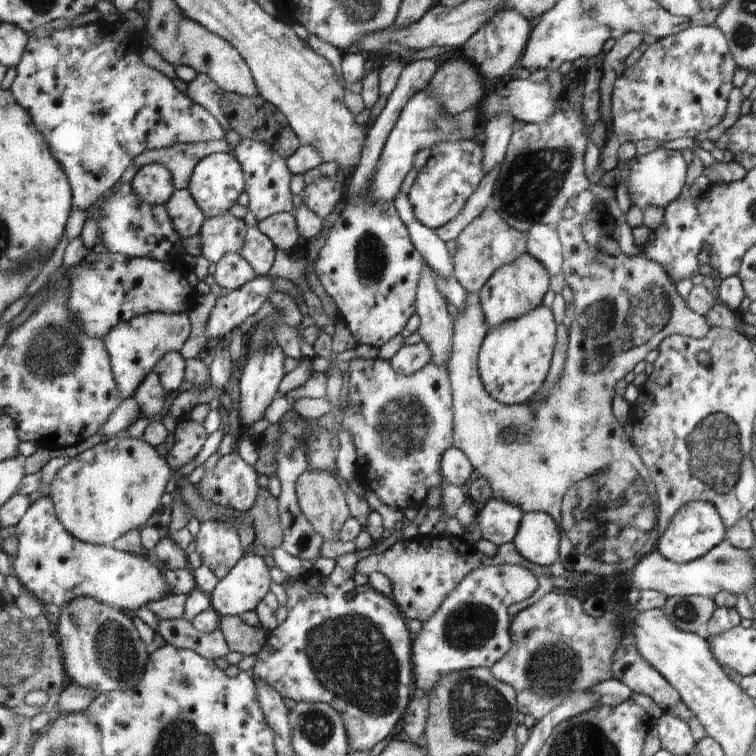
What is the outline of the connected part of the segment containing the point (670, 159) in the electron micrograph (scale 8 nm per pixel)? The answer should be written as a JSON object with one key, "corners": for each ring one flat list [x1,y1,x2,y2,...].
{"corners":[[659,147,645,156,636,155,624,164,619,161,617,168,622,175,619,181,625,180,628,182,632,205,641,211,650,208,650,206,666,209,668,204,677,200,686,184,688,162,685,159,686,155,684,153]]}

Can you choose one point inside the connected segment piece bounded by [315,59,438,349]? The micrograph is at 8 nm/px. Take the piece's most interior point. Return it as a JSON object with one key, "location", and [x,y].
{"location":[369,266]}

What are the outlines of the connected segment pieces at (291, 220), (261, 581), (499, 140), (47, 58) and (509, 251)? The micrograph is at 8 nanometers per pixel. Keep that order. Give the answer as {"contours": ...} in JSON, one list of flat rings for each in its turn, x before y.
{"contours":[[[282,212,257,221,258,230,274,242,276,249,288,253,298,243,300,232,298,232,297,219,292,213]],[[254,552,247,554,236,564,234,570,225,578,220,579,216,588,210,594,212,609,221,617,242,616,250,610,259,607,262,601,270,594,270,572,264,562,265,558,260,558,260,554]],[[504,112,485,124,484,134,486,134,486,138,482,144,482,152,484,152,482,172,484,175,496,168,497,165,499,166,506,157,510,138,514,134,514,122,514,116]],[[102,21,64,30,40,28,30,37,28,52,17,68,18,77,12,92,31,114,52,146,52,153,63,164,75,194,76,210,90,210,145,151,225,139,224,130,207,110,194,104,191,97,184,96,172,84,172,79,142,61,141,52,147,43,141,43,140,49,136,32,131,36,124,29,119,24]],[[492,205,472,220,455,239,455,278,467,294,479,294,490,276,506,264,514,264,520,256,527,255,527,234,511,228]]]}

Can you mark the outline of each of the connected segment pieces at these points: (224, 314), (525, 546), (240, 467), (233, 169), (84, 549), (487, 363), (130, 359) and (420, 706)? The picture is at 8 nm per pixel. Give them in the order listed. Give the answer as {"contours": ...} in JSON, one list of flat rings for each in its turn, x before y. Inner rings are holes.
{"contours":[[[268,275,257,276,238,290,218,297,204,326,206,340,218,340,234,328,240,329,240,325,249,316,256,314,263,303,269,300,268,295,276,292,272,287,274,279]],[[547,513,523,514,518,534,513,540,517,552,528,561,545,567,558,558,560,532,554,518]],[[236,443,230,454,221,456,220,460,214,464,214,468,205,472,194,488,207,501,210,500,222,507,243,512,250,510,258,503,261,488,258,484,258,470,242,460,238,448,239,443]],[[226,152,209,155,195,168,187,190,194,198,198,208,202,210,205,218,226,215,230,206,236,204,240,192,244,190,242,168,243,166,240,165,238,158,233,153]],[[47,494,34,503,34,506,28,510,13,532,20,538,20,551,16,559,12,560,17,577,23,588,34,592,45,605,56,604,63,608,64,604,71,603,72,600,89,597,98,600,100,604,118,608,120,611,128,611,131,614,141,607,145,607,146,604,170,594,171,586,159,568,156,568,156,565,152,564,148,558,128,552,124,553,112,546,91,544,72,537,64,529,63,521,59,518,51,494]],[[542,304,526,316,516,320,508,320,498,328,489,328,486,338,482,342,478,356,479,377,482,378,486,390,501,404,516,405,526,404,534,398,547,381,550,374,551,361,554,359,556,348,556,324,552,318,552,310]],[[154,312,136,316,113,327,107,336,102,338,110,354,111,369,114,370,115,381,118,382,119,392,123,400,132,399,139,391,143,380,163,360,168,352,179,352,191,334,188,314,162,314]],[[512,564,484,565,468,575,459,587,447,596,440,610,430,620,422,623,415,642,416,700,404,716,404,729,408,742,418,746,418,738,427,732,430,697,436,682,450,672,468,668,492,668,514,646,512,619,508,607,530,598,538,588,536,576]]]}

